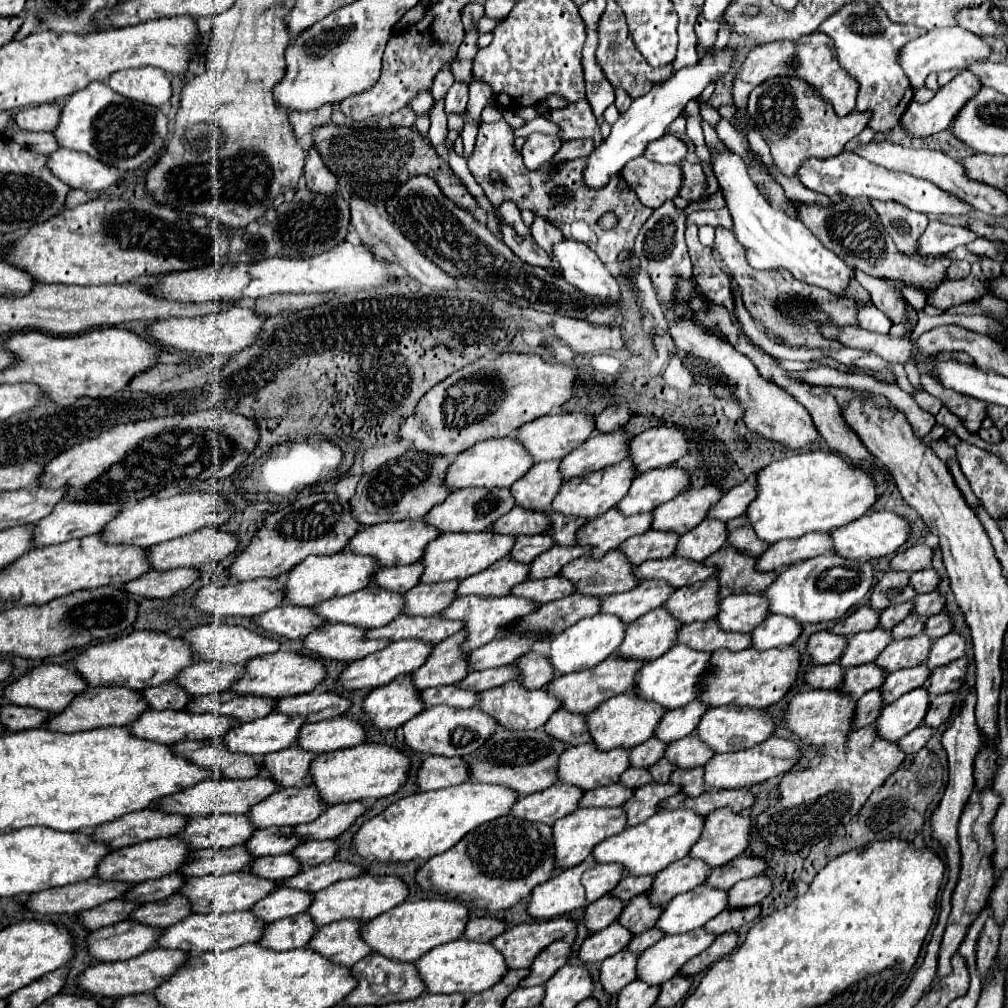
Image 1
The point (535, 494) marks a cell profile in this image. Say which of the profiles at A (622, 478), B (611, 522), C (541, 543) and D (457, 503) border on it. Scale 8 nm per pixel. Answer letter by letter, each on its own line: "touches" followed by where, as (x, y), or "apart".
A: touches (557, 494)
B: apart
C: apart
D: touches (513, 496)

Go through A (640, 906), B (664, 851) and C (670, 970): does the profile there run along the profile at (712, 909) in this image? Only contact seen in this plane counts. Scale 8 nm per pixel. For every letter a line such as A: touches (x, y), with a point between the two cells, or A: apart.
A: touches (659, 915)
B: apart
C: touches (685, 932)

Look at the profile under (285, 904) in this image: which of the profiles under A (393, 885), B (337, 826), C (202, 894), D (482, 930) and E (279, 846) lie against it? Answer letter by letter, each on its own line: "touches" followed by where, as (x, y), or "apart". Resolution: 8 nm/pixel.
A: touches (310, 903)
B: apart
C: touches (263, 898)
D: apart
E: apart

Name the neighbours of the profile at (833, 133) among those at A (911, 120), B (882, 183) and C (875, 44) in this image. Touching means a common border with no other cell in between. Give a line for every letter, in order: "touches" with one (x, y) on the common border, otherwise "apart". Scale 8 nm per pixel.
A: apart
B: touches (816, 157)
C: touches (863, 112)

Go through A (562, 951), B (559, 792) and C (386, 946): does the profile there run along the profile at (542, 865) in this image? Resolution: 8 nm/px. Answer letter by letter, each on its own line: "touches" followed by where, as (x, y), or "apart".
A: apart
B: touches (531, 820)
C: touches (454, 899)

